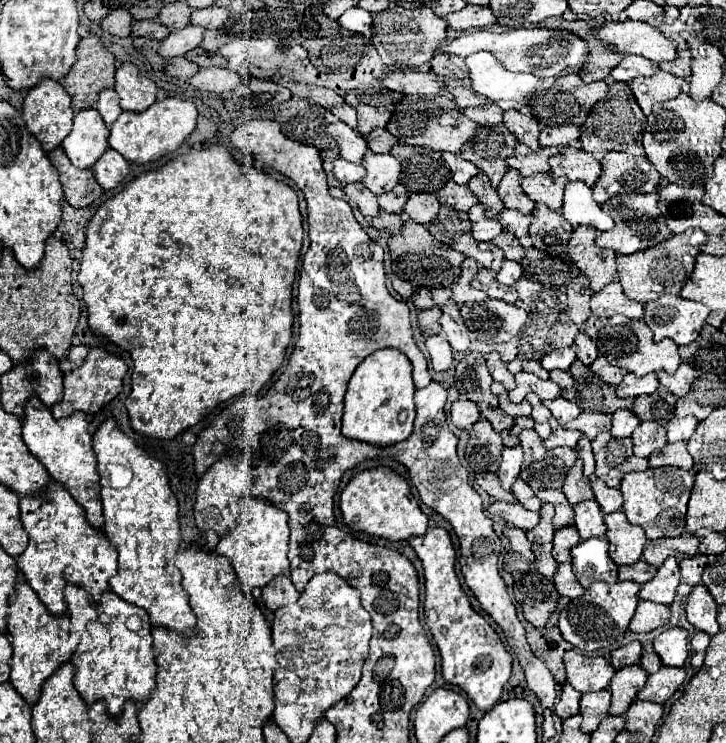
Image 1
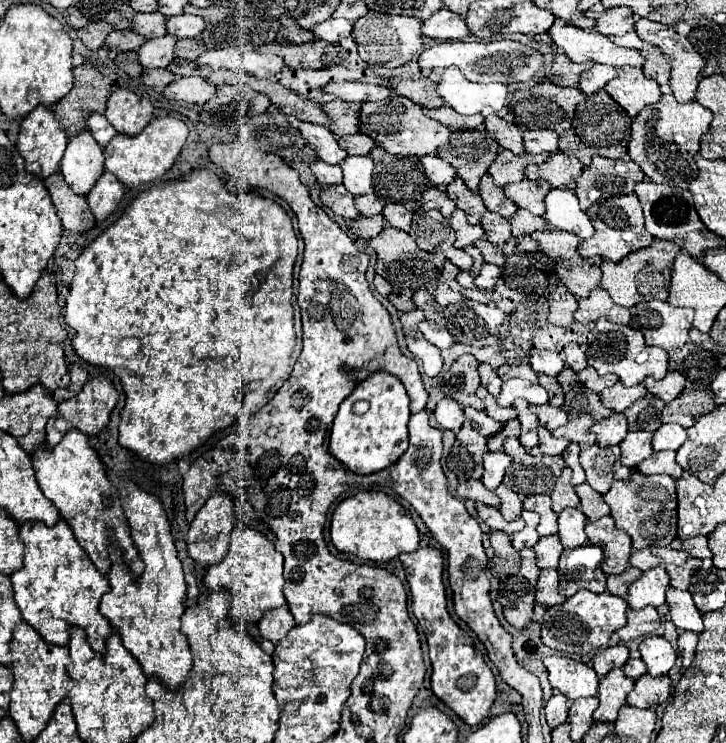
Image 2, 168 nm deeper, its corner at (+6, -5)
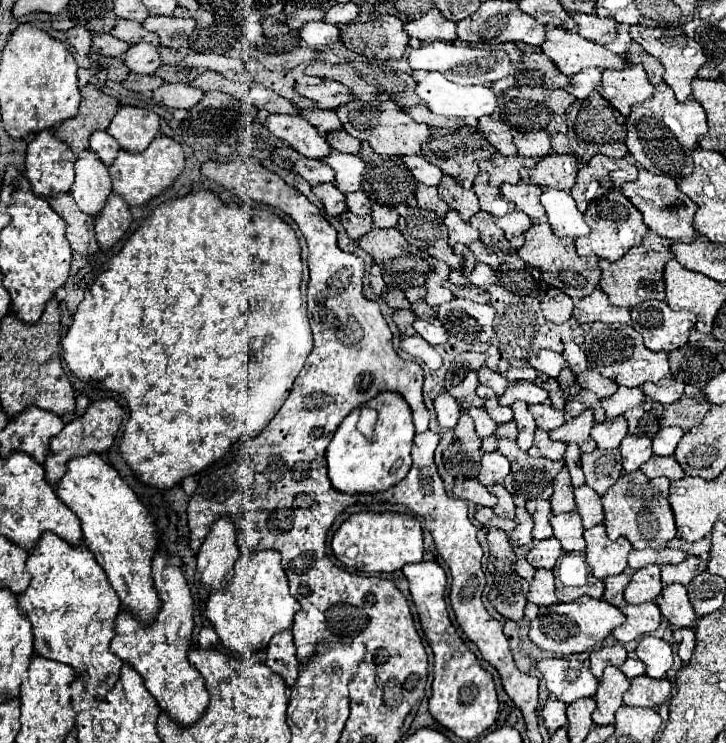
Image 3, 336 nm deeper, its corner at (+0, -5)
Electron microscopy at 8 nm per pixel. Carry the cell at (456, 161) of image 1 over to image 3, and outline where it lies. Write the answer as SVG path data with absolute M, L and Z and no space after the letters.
M404 156L402 160L418 182L422 182L426 186L438 186L440 184L440 180L444 176L442 170L434 164L430 164L424 156Z

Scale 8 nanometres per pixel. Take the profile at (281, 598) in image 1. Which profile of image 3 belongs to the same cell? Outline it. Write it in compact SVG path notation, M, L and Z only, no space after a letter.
M284 630L276 634L270 640L270 646L266 650L266 664L270 670L282 676L286 686L294 686L298 678L298 660L296 660L296 650L292 644L292 632Z

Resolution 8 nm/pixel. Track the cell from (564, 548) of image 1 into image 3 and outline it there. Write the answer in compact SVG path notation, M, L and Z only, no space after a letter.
M546 538L546 540L532 544L532 548L528 552L528 564L532 564L534 568L552 570L560 556L562 556L560 542L556 542L556 538Z

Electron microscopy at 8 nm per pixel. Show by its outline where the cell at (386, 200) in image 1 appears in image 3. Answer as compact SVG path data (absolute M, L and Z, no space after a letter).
M358 190L358 192L348 192L346 194L346 206L350 212L354 212L356 216L368 216L368 212L372 210L372 204L368 200L368 196Z

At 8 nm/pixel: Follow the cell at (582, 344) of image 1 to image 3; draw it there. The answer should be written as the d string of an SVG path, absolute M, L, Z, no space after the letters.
M568 342L564 348L564 358L566 358L566 366L574 372L580 374L588 368L586 364L586 354L580 350L580 346L576 346L574 342Z

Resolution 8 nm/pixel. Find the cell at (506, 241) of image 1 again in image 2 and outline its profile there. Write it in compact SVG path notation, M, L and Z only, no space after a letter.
M482 238L482 240L478 240L474 246L482 252L482 256L484 256L484 260L486 260L486 262L496 264L496 266L500 266L500 268L506 264L504 252L500 250L500 246L498 246L498 244L492 244L492 242L488 242L486 238Z

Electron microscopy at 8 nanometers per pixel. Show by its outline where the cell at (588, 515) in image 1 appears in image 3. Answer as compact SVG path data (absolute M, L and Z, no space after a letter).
M576 512L552 516L550 526L554 530L554 538L560 540L564 552L582 552L586 548L586 542L582 536L584 534L582 520Z

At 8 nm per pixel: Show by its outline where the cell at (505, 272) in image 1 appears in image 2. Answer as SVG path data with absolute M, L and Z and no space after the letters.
M486 264L482 266L482 272L480 276L474 280L478 288L494 288L496 286L496 280L502 276L502 270L494 264Z

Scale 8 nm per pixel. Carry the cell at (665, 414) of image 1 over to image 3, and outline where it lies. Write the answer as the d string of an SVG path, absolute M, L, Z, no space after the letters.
M644 400L640 406L628 410L624 414L624 418L628 422L628 434L652 438L660 430L658 418L662 416L662 410L664 410L664 406L654 400Z

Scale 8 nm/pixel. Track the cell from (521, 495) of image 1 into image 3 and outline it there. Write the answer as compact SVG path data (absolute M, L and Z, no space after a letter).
M496 484L490 488L490 492L498 498L498 504L494 508L494 512L500 516L500 518L514 518L514 502L512 502L512 496L510 492L504 488L504 484Z

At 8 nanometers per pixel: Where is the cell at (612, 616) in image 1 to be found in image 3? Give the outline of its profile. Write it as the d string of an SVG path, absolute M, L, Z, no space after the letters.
M580 596L568 604L552 604L552 606L542 606L538 618L530 622L530 632L528 638L532 644L546 652L570 656L578 652L592 652L602 644L602 640L624 622L624 614L620 608L604 602L604 600L594 600L588 596Z

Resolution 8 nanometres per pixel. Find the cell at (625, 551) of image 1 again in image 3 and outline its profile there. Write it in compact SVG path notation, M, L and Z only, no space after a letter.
M598 524L584 532L584 540L586 540L586 550L584 550L586 562L598 580L604 580L608 576L614 576L626 570L628 566L626 556L632 550L626 538L618 538L612 542L606 536L606 528Z

